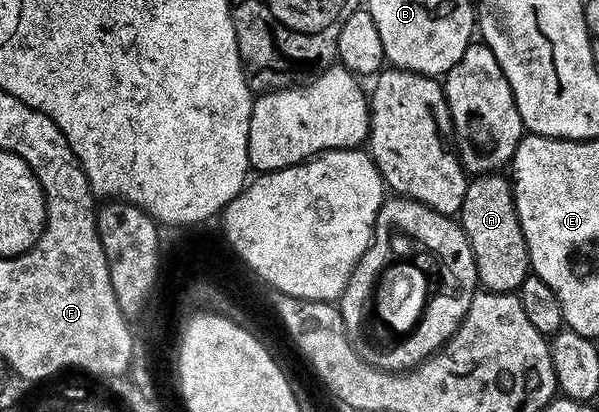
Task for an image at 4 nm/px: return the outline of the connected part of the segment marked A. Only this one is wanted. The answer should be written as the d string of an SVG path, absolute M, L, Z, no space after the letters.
M483 175L472 180L463 204L461 224L475 252L479 279L484 290L493 293L515 293L533 273L533 258L527 249L527 239L519 222L515 191L503 175Z

